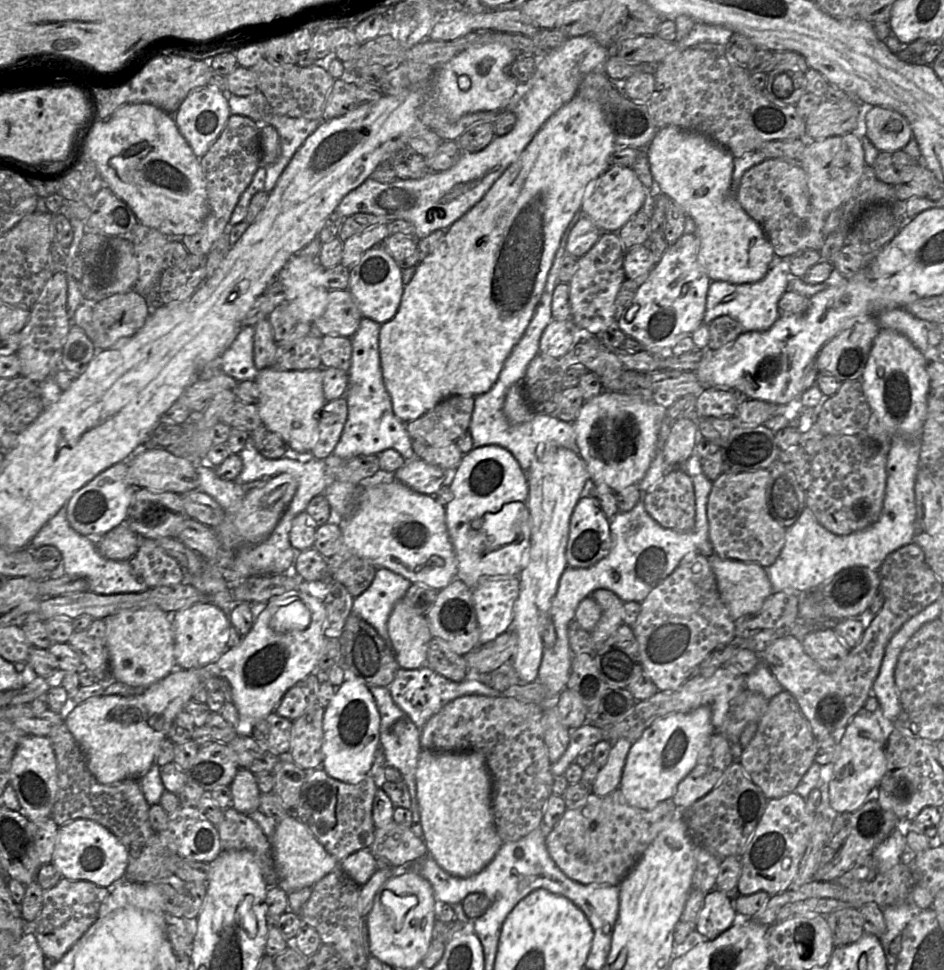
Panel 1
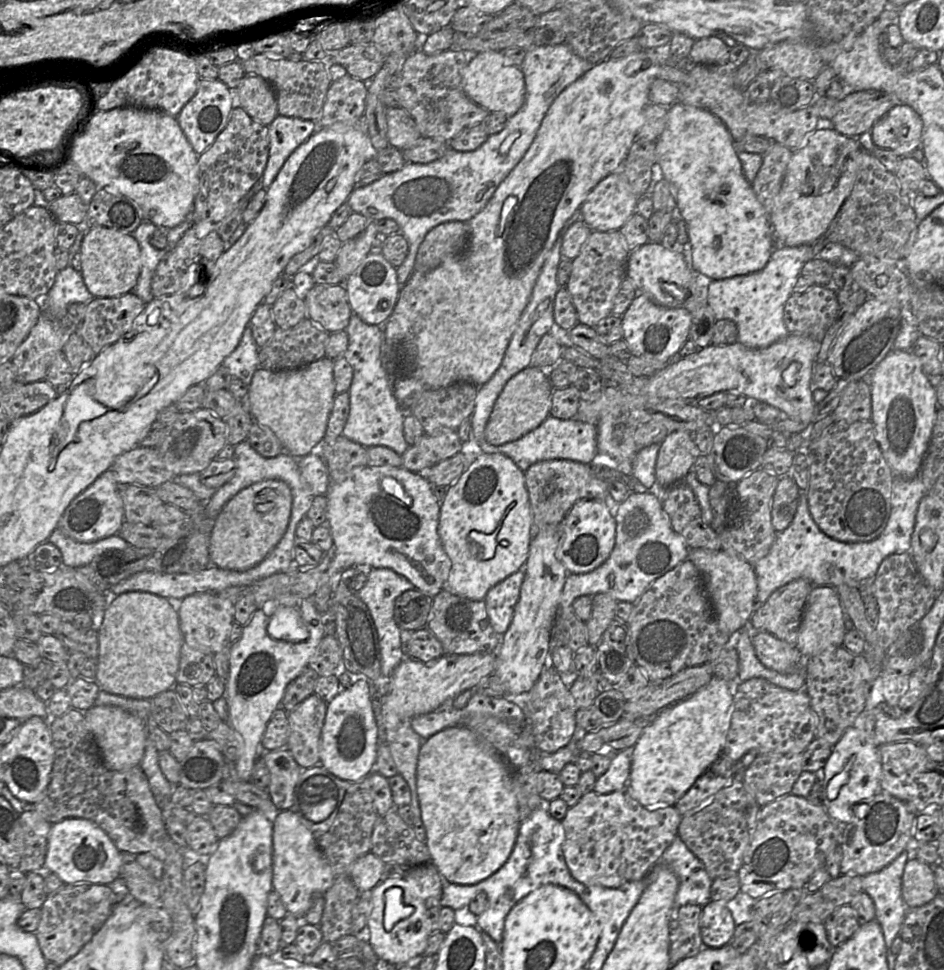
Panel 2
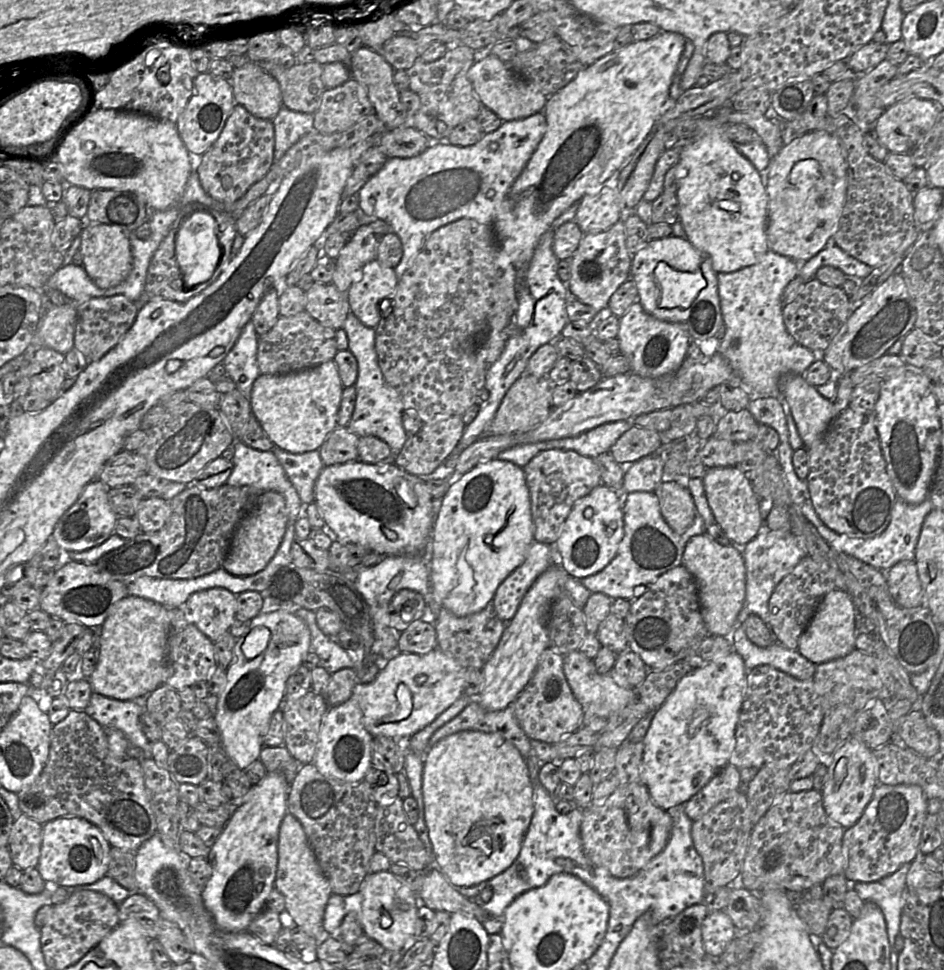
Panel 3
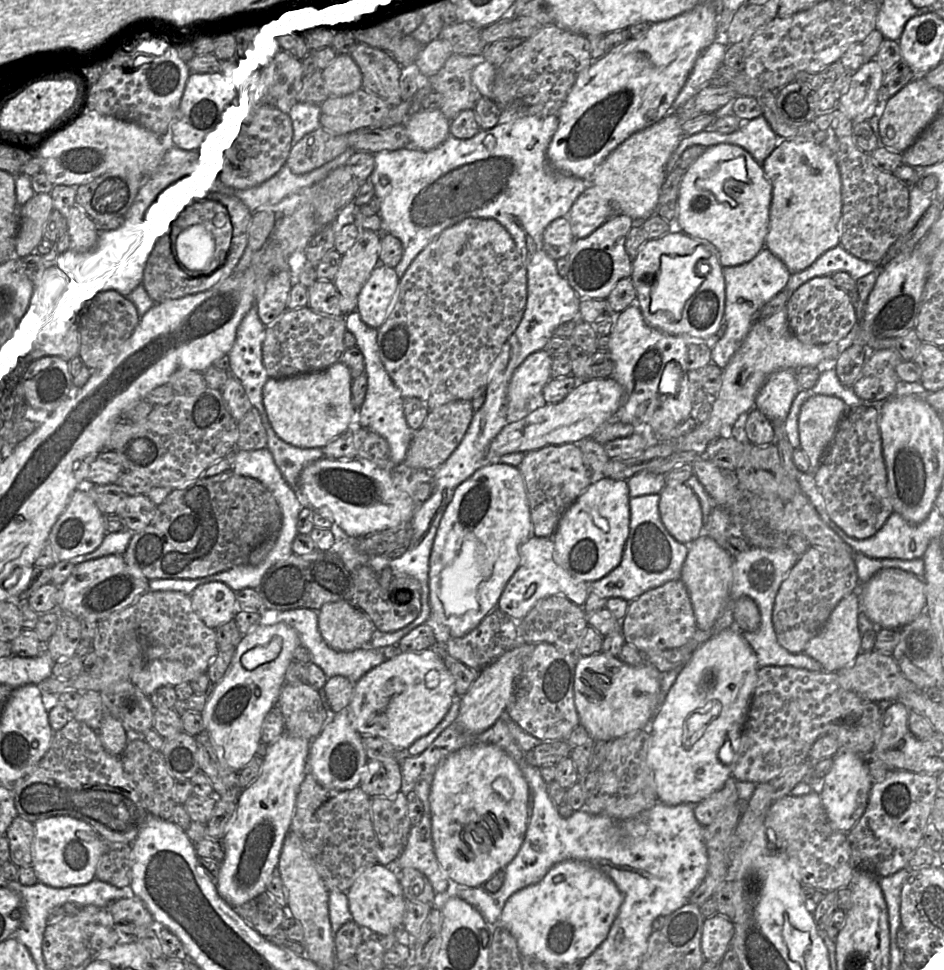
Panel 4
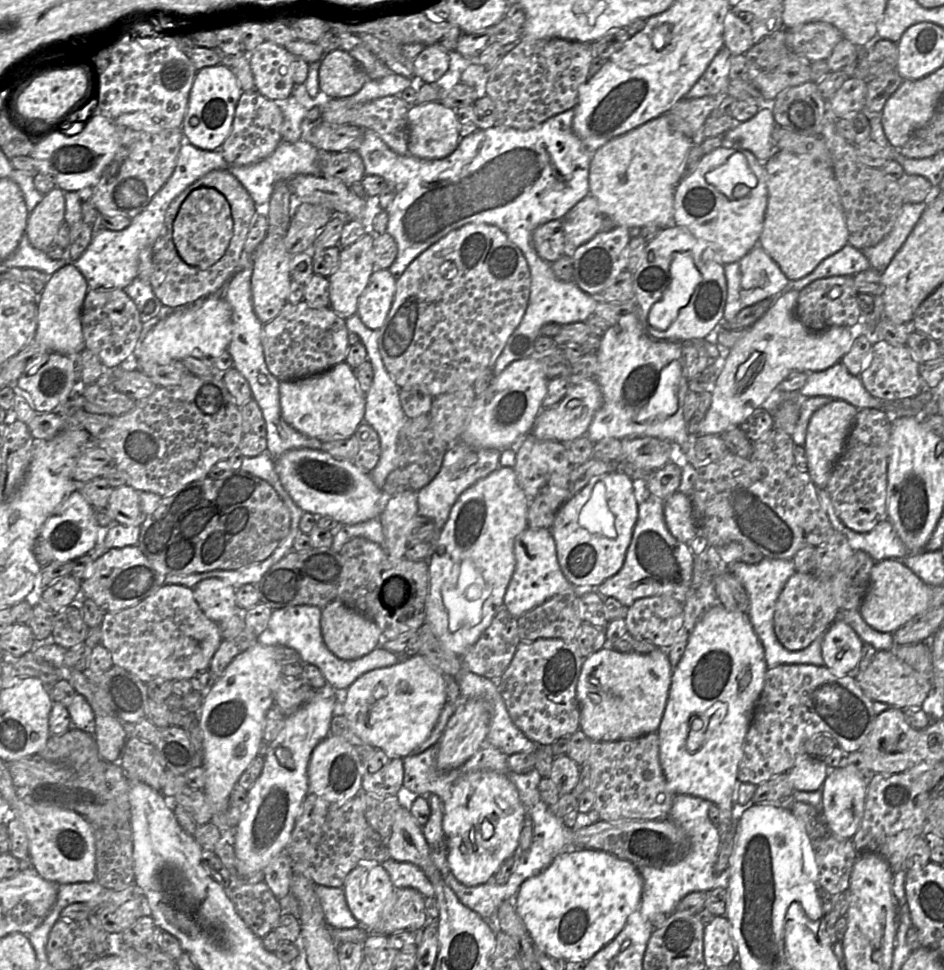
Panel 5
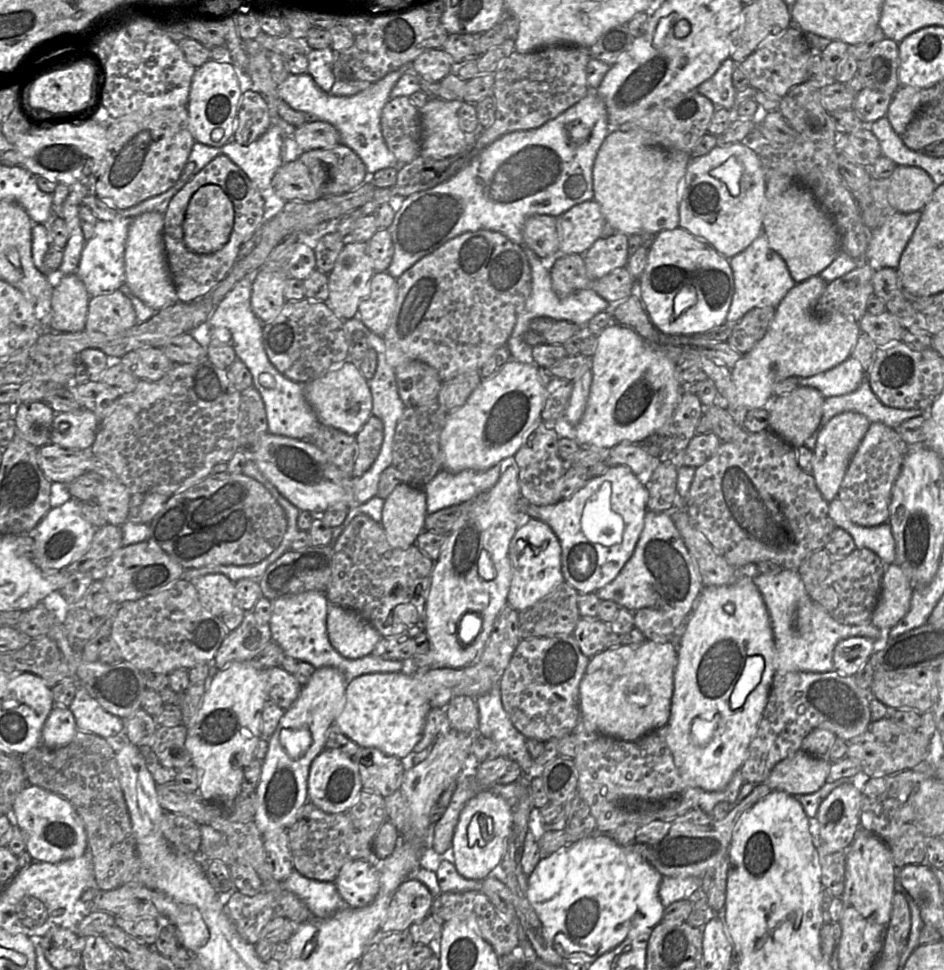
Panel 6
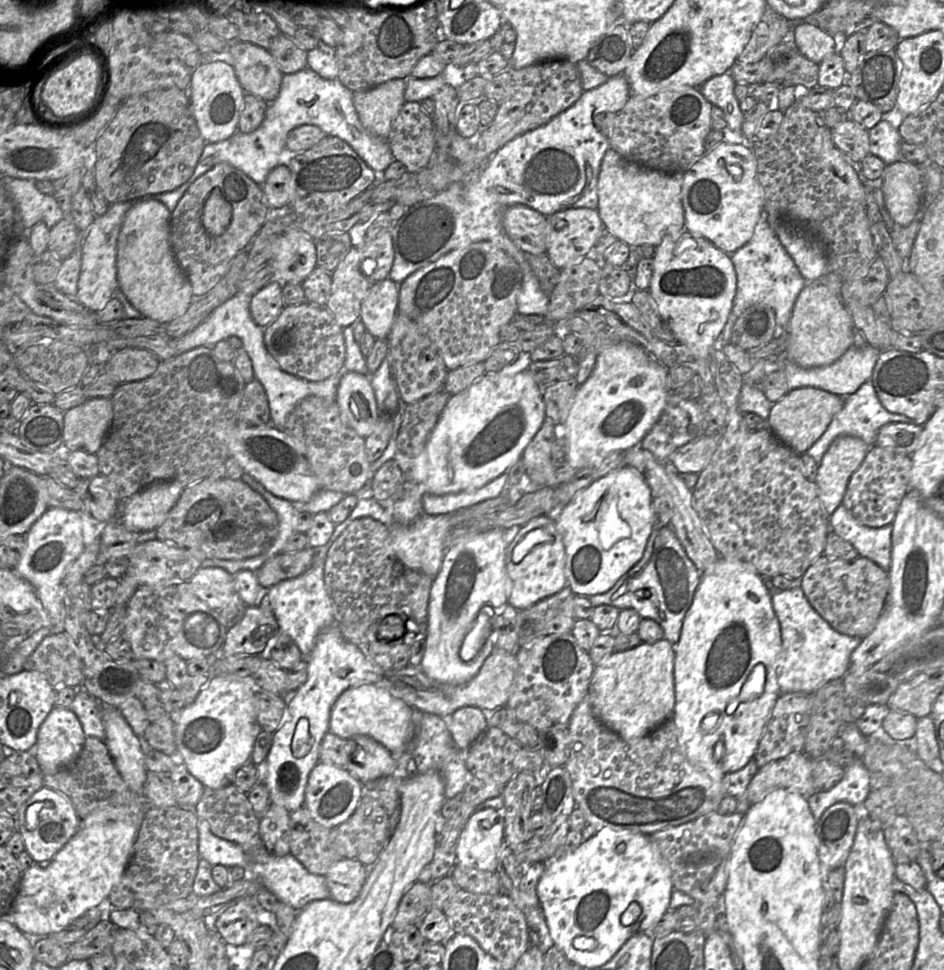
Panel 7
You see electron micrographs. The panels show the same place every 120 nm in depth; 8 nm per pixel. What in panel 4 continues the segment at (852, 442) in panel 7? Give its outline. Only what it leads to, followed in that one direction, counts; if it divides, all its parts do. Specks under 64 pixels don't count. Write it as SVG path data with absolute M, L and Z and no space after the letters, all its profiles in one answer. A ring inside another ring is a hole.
M822 394L811 396L801 406L799 439L800 448L808 458L808 473L818 469L847 410L840 398Z

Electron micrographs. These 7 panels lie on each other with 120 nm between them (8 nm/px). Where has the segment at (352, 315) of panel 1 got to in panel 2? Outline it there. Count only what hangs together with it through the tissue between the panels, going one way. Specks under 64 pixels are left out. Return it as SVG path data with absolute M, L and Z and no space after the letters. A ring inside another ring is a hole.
M315 284L304 301L307 317L327 333L343 331L348 326L353 312L344 284Z

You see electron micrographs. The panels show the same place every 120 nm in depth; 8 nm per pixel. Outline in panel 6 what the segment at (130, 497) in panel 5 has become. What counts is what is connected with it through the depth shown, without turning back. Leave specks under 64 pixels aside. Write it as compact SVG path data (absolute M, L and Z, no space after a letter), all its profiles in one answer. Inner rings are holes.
M118 479L99 482L96 501L107 523L121 526L128 520L131 493Z

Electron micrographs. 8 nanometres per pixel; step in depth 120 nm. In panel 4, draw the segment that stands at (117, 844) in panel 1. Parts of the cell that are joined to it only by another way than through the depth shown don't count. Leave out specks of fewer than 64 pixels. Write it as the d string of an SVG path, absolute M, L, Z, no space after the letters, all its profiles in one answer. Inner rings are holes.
M67 815L35 821L32 842L32 867L40 883L63 888L85 885L95 879L102 838L86 822Z

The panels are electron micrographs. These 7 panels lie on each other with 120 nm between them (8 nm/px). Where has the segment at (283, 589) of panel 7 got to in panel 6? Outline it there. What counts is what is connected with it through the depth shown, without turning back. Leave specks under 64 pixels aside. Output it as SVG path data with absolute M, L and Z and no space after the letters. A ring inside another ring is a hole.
M306 591L295 595L277 598L272 602L272 616L269 621L272 641L277 643L285 654L294 657L299 662L305 661L315 668L325 666L335 667L345 677L346 682L369 673L407 671L407 664L400 660L388 660L369 654L358 659L347 659L339 654L331 645L327 633L327 613L330 603L325 593Z

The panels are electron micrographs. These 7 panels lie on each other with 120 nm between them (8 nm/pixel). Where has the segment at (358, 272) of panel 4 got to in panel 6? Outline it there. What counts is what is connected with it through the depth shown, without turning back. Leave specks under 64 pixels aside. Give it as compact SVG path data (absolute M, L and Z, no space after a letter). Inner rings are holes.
M347 242L340 252L329 275L329 297L325 301L334 313L343 320L357 315L360 302L369 294L372 276L375 274L373 261L368 254L368 243Z

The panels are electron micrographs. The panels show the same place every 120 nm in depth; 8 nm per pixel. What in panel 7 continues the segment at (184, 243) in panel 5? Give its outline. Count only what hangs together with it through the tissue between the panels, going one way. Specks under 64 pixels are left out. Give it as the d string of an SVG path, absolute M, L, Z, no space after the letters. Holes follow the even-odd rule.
M218 188L213 189L203 209L202 223L205 230L211 235L220 235L229 226L231 218L231 204Z

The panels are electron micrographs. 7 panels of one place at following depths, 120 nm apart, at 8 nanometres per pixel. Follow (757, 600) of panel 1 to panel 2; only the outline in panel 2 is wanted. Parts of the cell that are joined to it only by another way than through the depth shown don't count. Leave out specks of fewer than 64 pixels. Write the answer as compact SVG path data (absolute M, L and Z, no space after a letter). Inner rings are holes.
M690 548L687 559L701 574L704 588L721 629L736 635L740 629L749 625L750 618L757 608L757 579L753 565L740 556L724 550Z

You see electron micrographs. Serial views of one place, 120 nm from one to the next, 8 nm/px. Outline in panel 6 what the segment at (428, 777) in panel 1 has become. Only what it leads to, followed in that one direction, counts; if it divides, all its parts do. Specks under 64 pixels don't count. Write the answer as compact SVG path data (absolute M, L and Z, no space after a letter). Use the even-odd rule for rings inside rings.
M486 789L471 798L460 813L455 827L452 850L454 865L458 873L467 879L484 879L489 875L498 877L498 866L505 852L508 838L512 830L512 808L502 797Z

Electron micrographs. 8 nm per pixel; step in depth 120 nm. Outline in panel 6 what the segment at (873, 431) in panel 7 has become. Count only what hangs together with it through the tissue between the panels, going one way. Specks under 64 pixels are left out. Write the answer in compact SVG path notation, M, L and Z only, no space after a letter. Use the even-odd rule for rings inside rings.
M867 379L853 392L827 397L823 404L823 415L819 427L804 442L804 446L813 450L818 432L837 414L853 411L864 415L869 422L881 422L896 428L905 420L927 413L924 409L901 409L884 405L874 394Z

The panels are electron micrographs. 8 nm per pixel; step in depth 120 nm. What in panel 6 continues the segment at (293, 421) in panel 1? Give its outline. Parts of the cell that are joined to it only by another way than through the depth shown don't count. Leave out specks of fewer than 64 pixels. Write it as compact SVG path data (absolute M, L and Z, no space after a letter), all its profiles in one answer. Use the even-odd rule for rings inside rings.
M347 359L322 376L305 383L305 397L322 425L340 429L347 434L359 432L372 415L372 394L358 364Z

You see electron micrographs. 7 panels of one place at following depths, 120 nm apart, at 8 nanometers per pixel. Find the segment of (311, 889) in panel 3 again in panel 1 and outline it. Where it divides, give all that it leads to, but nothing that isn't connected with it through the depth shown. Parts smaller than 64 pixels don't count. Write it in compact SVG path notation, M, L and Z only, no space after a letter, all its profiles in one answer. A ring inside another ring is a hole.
M294 814L277 823L272 838L272 851L279 877L278 886L287 894L313 887L324 876L335 870L340 863L323 848Z

